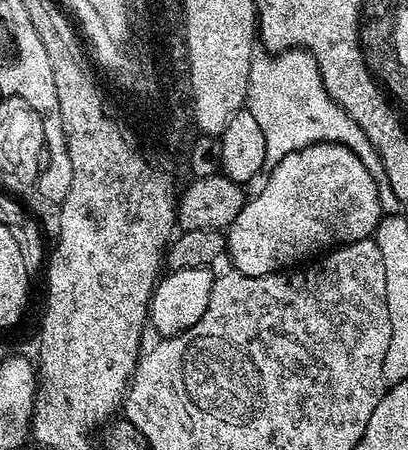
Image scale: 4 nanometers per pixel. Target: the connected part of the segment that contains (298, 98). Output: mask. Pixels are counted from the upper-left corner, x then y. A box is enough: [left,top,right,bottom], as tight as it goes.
[245,49,366,170]

